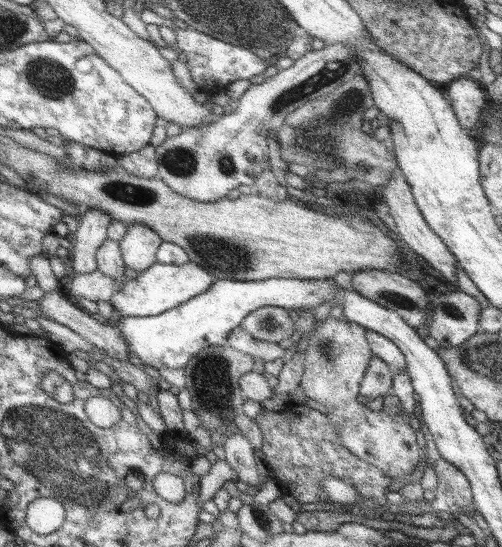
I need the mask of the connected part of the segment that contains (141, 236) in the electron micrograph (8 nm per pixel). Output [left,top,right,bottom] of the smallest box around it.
[117,222,163,274]

